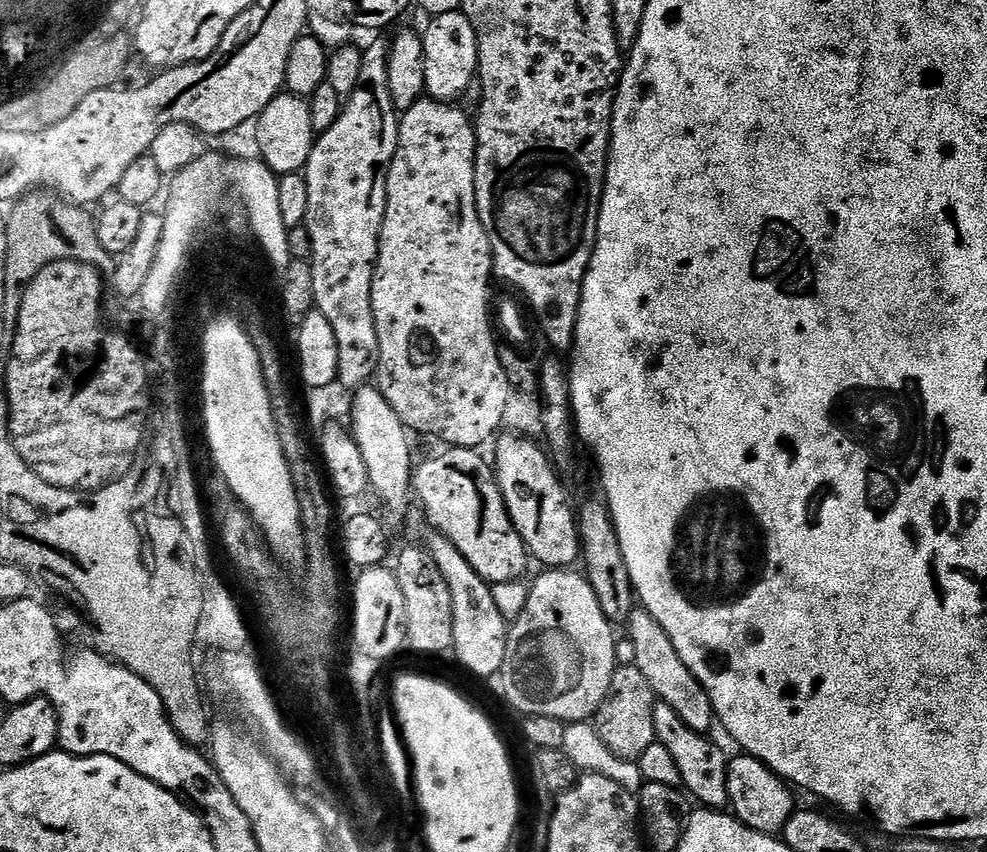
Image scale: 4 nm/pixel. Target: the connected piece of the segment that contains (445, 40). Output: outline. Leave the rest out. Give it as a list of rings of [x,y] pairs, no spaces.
[[[457,10],[455,12],[451,12],[450,14],[442,14],[441,16],[434,16],[431,17],[427,21],[428,29],[423,29],[422,32],[422,39],[424,42],[424,90],[425,93],[431,99],[438,100],[441,102],[456,102],[459,101],[459,96],[463,94],[464,91],[467,90],[468,87],[473,87],[474,81],[477,79],[478,76],[478,69],[480,66],[480,59],[478,58],[478,42],[476,41],[476,35],[474,34],[474,26],[470,26],[470,22],[468,19],[464,16],[463,11]]]

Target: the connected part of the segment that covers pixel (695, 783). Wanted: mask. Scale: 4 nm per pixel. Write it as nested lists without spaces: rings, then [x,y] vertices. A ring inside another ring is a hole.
[[[657,702],[654,706],[654,734],[656,743],[666,746],[666,754],[674,758],[674,766],[678,766],[678,774],[683,791],[697,801],[697,805],[713,810],[724,810],[729,807],[730,801],[727,792],[727,772],[729,757],[716,744],[708,741],[709,737],[703,732],[690,730],[670,706]]]

